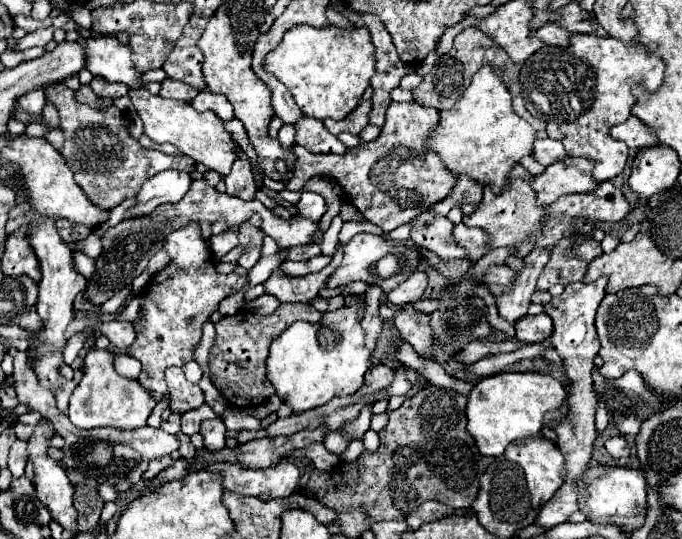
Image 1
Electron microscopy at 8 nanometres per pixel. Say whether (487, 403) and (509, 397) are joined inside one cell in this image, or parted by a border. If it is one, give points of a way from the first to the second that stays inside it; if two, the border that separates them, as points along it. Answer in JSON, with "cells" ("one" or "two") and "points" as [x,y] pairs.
{"cells":"one","points":[[498,397]]}

